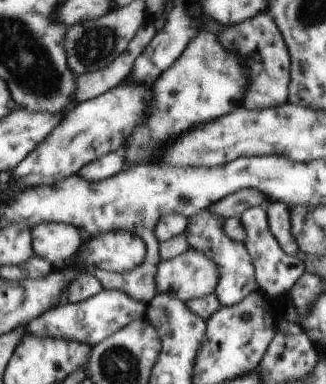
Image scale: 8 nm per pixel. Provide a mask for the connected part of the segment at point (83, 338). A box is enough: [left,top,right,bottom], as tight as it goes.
[26,289,148,347]

